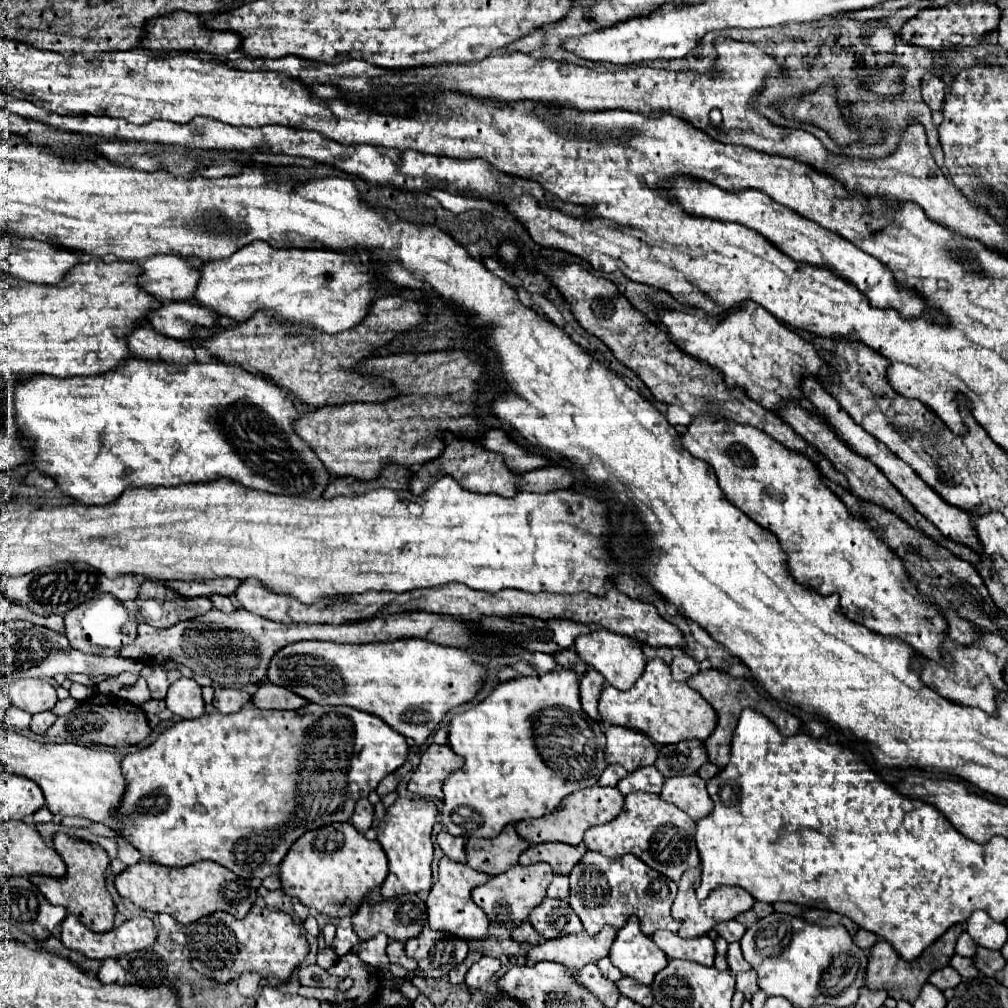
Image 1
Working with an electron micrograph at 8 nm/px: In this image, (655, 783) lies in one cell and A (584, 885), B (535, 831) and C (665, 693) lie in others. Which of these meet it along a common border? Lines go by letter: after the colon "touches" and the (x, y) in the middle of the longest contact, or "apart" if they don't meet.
A: apart
B: touches (620, 791)
C: apart

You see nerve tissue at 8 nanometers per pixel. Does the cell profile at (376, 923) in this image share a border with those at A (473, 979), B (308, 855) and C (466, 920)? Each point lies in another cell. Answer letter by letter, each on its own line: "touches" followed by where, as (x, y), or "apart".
A: apart
B: touches (359, 905)
C: touches (426, 911)

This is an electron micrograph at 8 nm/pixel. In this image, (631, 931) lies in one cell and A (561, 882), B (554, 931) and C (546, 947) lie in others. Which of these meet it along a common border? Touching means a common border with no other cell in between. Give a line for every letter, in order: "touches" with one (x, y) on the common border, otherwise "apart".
A: apart
B: apart
C: touches (612, 942)

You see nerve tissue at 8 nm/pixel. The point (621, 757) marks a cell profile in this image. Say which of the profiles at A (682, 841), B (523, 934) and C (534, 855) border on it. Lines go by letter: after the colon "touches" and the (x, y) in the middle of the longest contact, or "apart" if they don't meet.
A: apart
B: apart
C: apart

